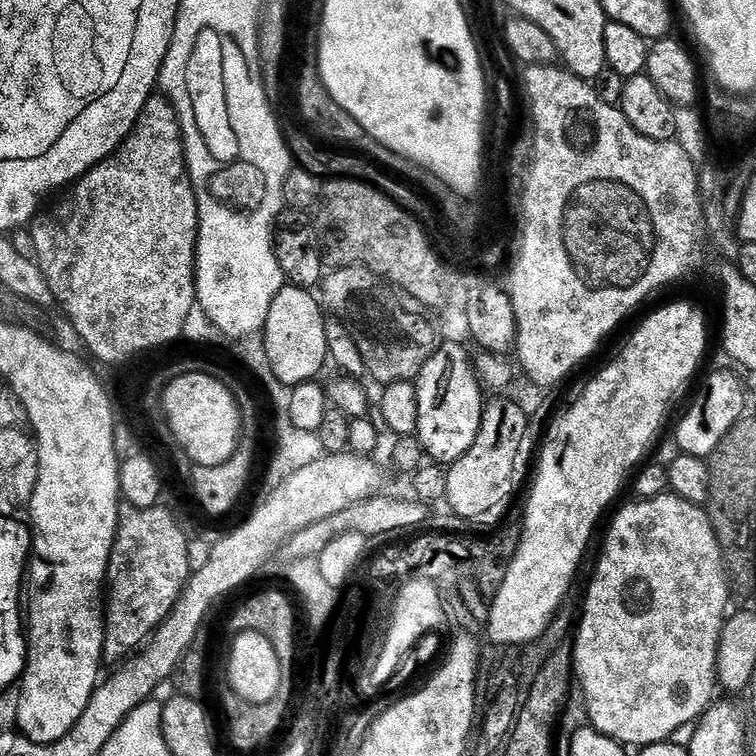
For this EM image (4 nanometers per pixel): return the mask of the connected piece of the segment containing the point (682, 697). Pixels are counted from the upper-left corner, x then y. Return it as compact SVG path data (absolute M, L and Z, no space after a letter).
M663 494L652 499L637 499L637 504L628 504L612 520L608 528L608 537L604 540L604 553L596 564L596 573L592 576L592 585L588 588L588 597L584 600L584 613L580 616L580 629L576 632L576 652L574 651L574 676L578 681L578 688L584 691L588 699L588 716L590 724L602 735L614 739L623 746L649 744L669 741L674 730L678 730L692 721L699 721L700 717L712 707L718 677L716 663L720 649L720 635L724 629L724 622L729 615L728 598L730 599L730 580L726 575L723 550L720 539L716 537L716 530L712 526L711 518L701 505L692 504L677 494Z

